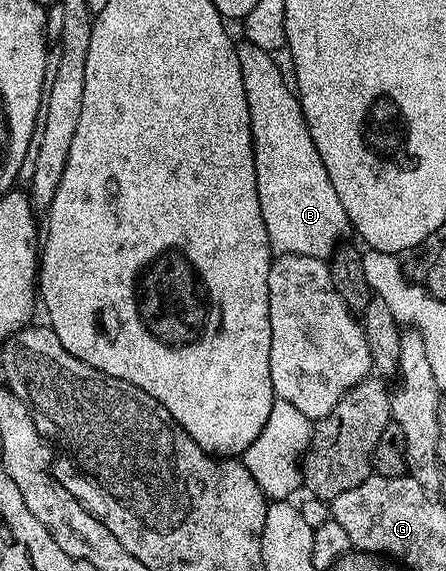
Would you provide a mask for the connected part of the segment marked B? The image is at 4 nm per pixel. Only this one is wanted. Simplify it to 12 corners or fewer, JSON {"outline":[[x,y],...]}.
{"outline":[[270,51],[237,55],[269,249],[328,259],[351,227]]}

